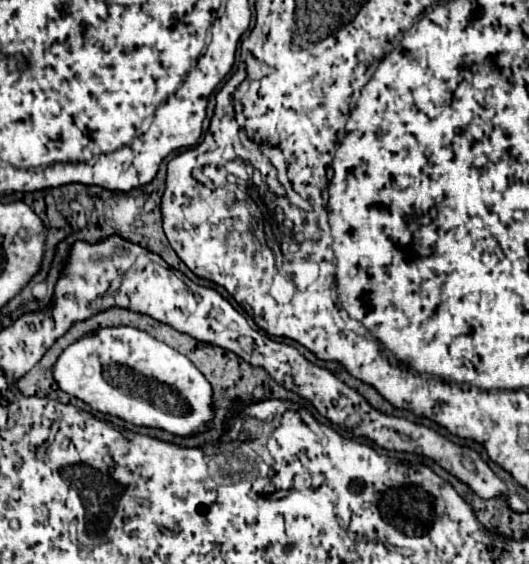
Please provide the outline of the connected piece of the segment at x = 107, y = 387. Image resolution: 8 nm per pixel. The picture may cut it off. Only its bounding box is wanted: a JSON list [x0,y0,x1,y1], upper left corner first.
[53,326,213,436]

